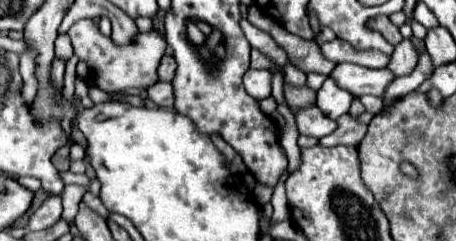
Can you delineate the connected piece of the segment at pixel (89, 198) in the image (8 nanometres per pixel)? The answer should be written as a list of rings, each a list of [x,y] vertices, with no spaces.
[[[86,193],[84,195],[84,199],[82,199],[88,207],[92,207],[96,213],[102,213],[102,217],[108,217],[108,211],[104,209],[104,205],[102,205],[102,201],[100,201],[100,197],[98,195],[94,195],[94,193]]]

